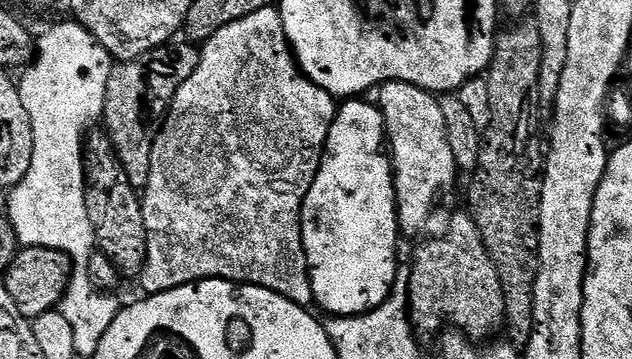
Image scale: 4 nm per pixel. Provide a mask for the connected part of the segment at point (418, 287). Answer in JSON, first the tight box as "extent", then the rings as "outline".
{"extent":[408,210,506,342],"outline":[[[460,210],[456,212],[448,220],[448,225],[444,228],[444,233],[441,236],[436,236],[433,240],[428,240],[416,253],[412,256],[412,264],[410,263],[410,271],[408,274],[408,318],[412,321],[412,327],[417,333],[433,332],[439,333],[445,326],[451,326],[453,329],[459,329],[468,336],[468,339],[473,342],[487,341],[489,338],[495,337],[496,331],[505,327],[504,315],[506,314],[506,298],[502,294],[502,281],[498,278],[498,270],[494,270],[494,262],[490,258],[490,254],[486,250],[486,246],[482,242],[482,234],[478,230],[478,226],[472,221],[471,216],[467,211]]]}

